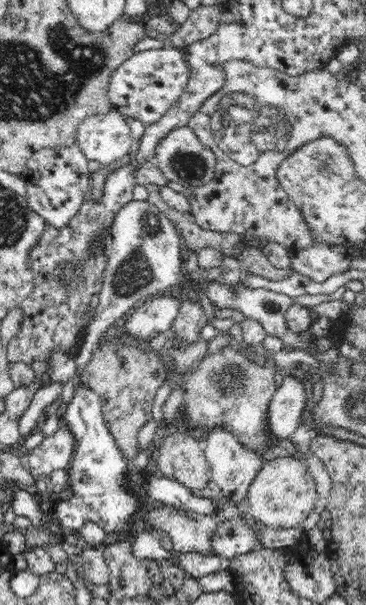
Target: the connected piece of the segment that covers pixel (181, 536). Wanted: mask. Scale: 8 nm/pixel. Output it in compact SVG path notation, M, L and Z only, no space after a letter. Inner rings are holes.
M213 481L208 482L208 485L203 490L187 488L187 491L189 491L193 497L201 497L201 499L213 501L215 507L213 513L200 514L190 511L183 512L173 506L169 506L162 510L149 510L143 515L143 520L141 521L144 522L145 528L147 528L148 531L152 531L151 528L154 528L161 536L167 536L173 544L175 553L199 553L203 556L217 556L212 549L212 537L215 536L215 531L219 529L221 523L231 521L231 519L239 514L238 508L233 501L227 500L221 488Z

